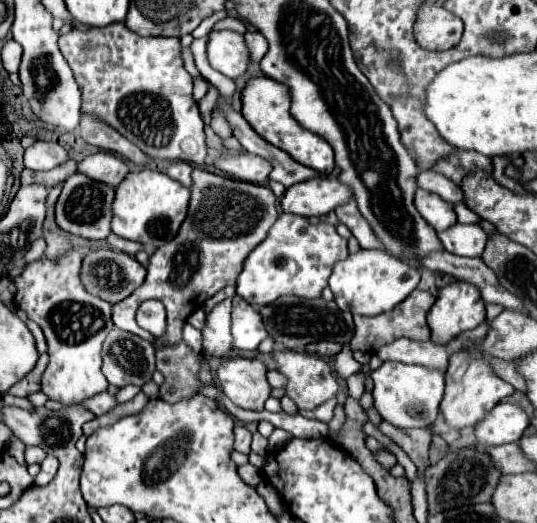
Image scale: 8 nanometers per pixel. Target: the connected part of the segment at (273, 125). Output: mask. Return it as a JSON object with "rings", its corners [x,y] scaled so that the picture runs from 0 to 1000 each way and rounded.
{"rings":[[[495,145],[466,149],[451,172],[451,222],[462,229],[462,237],[484,256],[495,272],[510,275],[514,283],[536,291],[551,310],[570,314],[574,321],[585,321],[600,333],[618,333],[622,314],[622,291],[618,279],[607,275],[607,268],[577,249],[566,249],[544,222],[540,222],[540,176],[529,161],[510,157]]]}

